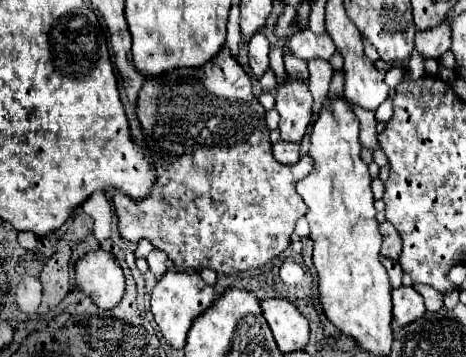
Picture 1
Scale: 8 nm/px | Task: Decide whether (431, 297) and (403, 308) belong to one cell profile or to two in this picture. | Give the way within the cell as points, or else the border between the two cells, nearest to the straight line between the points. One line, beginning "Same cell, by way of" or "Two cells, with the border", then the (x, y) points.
Two cells, with the border (413, 285), (413, 287), (416, 289), (416, 292), (418, 292), (418, 294), (420, 294), (420, 296), (422, 296), (422, 298), (424, 299), (425, 304)

